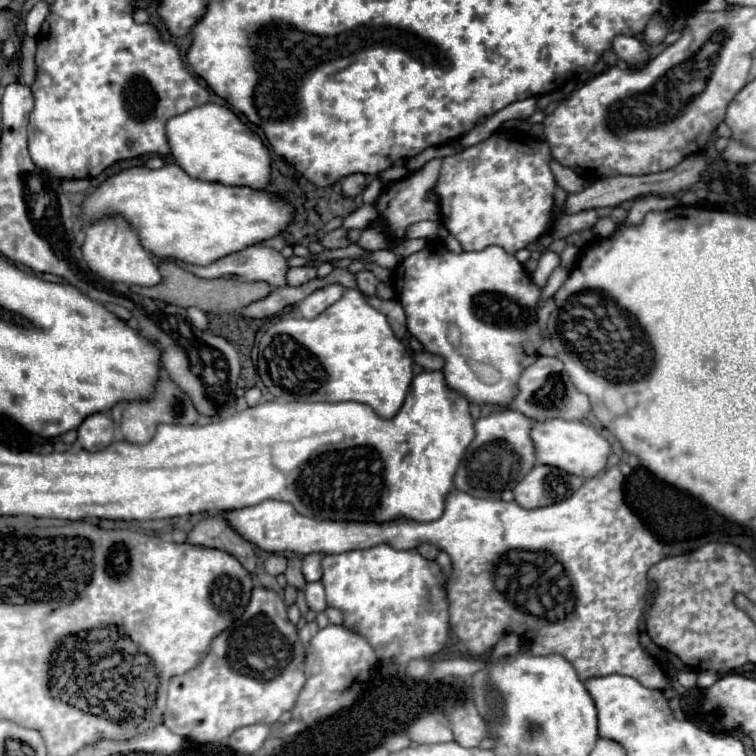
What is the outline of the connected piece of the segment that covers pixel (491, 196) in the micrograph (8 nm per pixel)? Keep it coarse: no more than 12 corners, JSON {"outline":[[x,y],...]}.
{"outline":[[546,141],[444,157],[442,223],[516,253],[552,227]]}

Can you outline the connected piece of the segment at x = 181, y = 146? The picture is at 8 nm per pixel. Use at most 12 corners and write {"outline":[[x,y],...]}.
{"outline":[[224,105],[172,117],[174,161],[194,179],[266,189],[262,139]]}

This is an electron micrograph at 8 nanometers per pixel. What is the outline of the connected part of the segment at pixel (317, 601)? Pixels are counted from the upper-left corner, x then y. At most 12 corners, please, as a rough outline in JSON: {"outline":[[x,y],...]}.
{"outline":[[322,583],[306,585],[306,603],[312,611],[326,609]]}

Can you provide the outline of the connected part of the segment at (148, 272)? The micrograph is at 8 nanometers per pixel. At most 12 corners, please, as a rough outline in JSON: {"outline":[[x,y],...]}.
{"outline":[[122,215],[86,227],[90,269],[126,285],[162,275]]}

